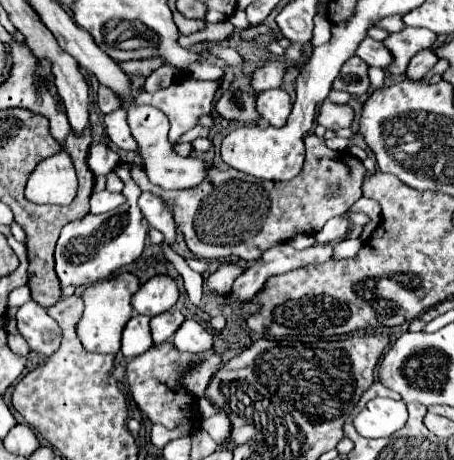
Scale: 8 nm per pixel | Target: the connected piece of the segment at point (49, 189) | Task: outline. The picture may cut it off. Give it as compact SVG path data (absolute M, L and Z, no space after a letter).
M62 149L42 160L30 174L25 197L39 205L69 205L76 197L78 180L70 155Z

